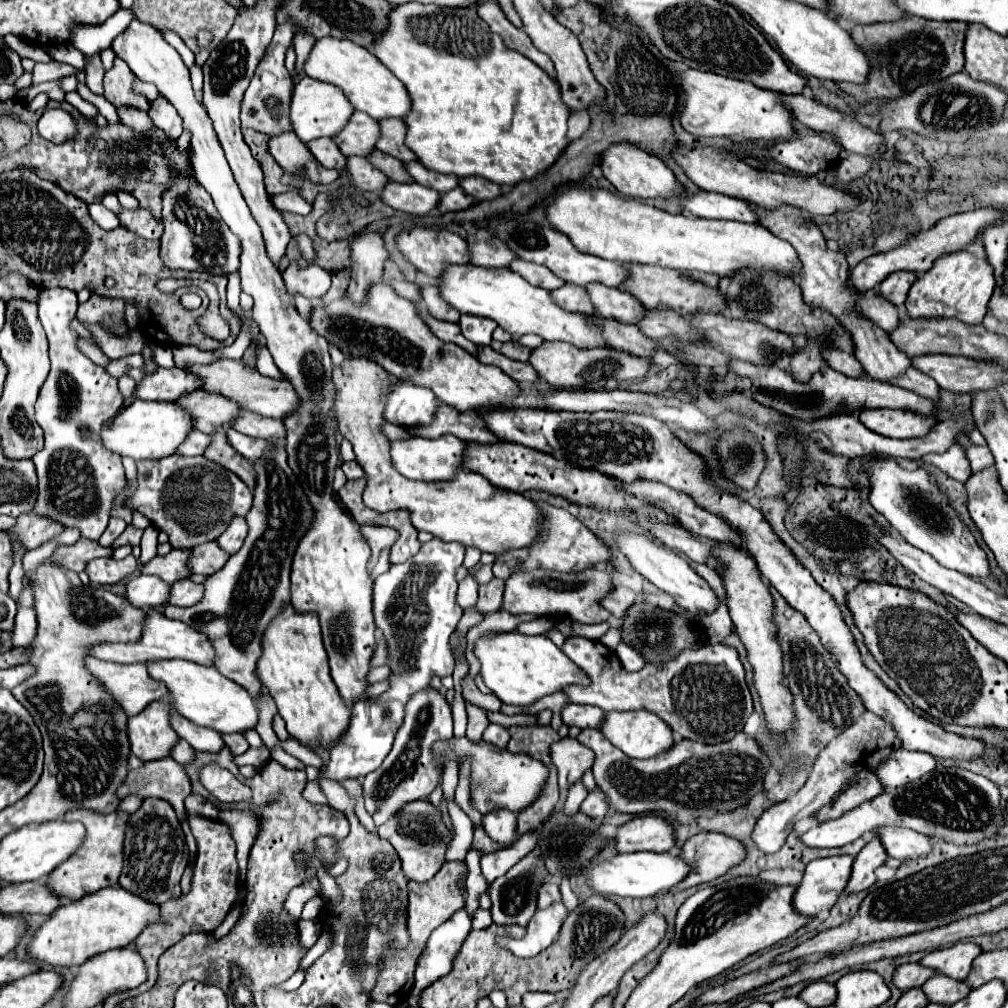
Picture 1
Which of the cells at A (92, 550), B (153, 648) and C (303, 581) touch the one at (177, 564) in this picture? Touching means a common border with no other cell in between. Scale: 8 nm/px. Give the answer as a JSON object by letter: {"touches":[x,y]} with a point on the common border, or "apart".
{"A":"apart","B":"apart","C":"apart"}

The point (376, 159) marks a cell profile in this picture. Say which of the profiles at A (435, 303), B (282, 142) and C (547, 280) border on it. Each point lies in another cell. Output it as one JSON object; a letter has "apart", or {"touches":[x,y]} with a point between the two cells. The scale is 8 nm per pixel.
{"A":"apart","B":"apart","C":"apart"}

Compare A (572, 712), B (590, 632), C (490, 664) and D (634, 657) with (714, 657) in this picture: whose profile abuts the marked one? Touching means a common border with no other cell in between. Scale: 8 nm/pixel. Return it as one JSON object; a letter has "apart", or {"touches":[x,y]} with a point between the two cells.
{"A":{"touches":[588,704]},"B":{"touches":[586,638]},"C":{"touches":[579,668]},"D":{"touches":[625,667]}}

